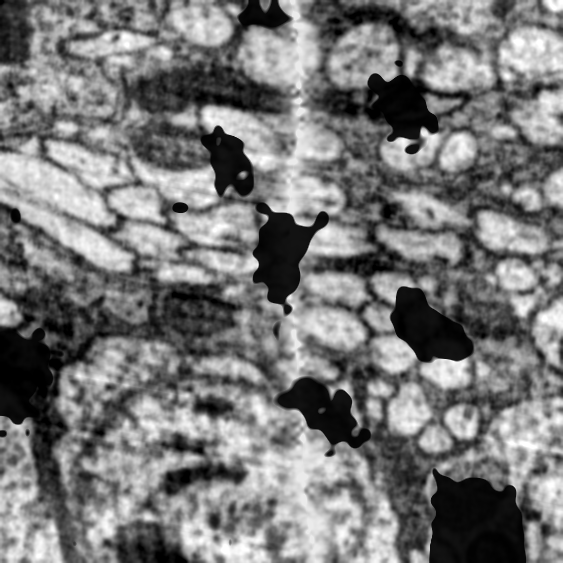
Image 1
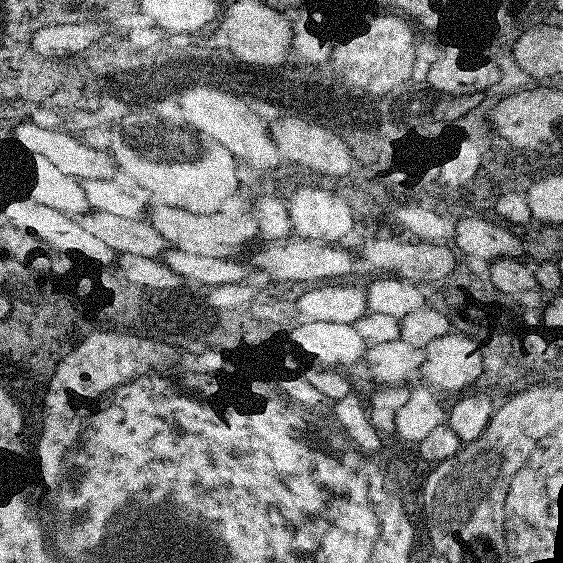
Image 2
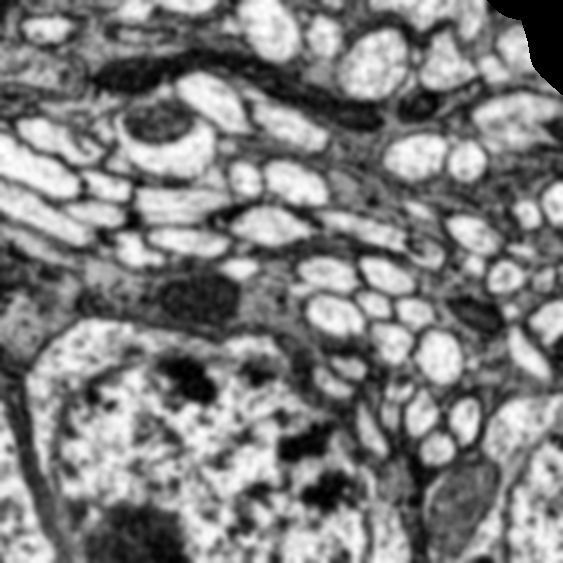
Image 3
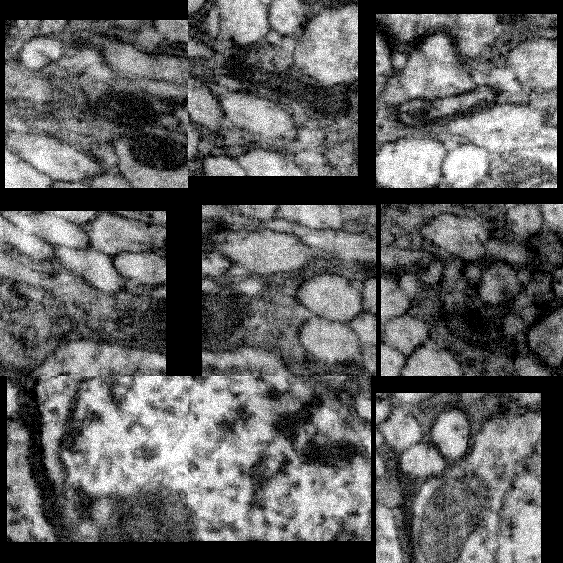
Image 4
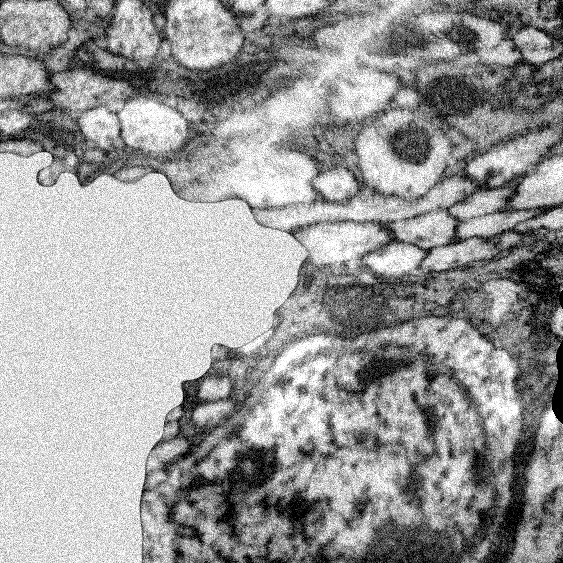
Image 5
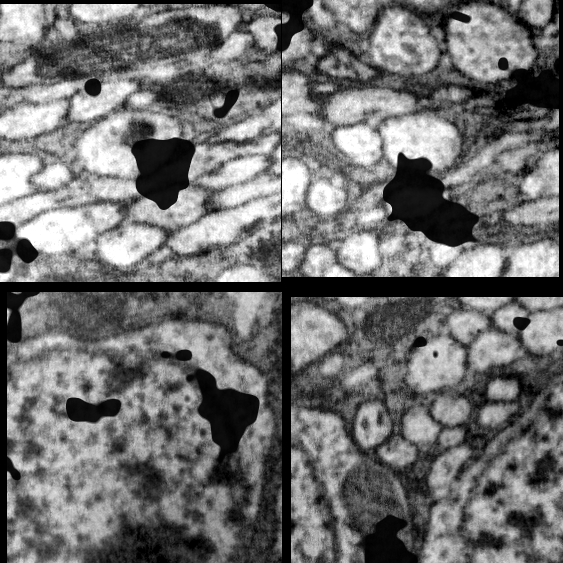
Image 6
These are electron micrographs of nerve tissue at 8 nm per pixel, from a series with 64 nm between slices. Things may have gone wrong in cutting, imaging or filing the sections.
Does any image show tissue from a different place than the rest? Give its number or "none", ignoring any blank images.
none

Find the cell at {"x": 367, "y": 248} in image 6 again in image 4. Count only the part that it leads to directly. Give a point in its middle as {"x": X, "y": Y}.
{"x": 499, "y": 280}

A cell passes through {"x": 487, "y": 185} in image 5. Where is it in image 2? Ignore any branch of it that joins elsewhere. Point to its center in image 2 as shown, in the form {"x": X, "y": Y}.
{"x": 67, "y": 154}

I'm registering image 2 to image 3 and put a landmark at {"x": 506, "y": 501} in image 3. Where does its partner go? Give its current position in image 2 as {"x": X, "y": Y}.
{"x": 507, "y": 485}

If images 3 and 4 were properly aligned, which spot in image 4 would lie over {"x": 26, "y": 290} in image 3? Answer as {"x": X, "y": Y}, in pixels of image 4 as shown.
{"x": 10, "y": 316}

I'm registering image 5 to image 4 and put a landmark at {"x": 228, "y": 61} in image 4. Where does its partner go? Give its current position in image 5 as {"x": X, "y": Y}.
{"x": 317, "y": 43}

